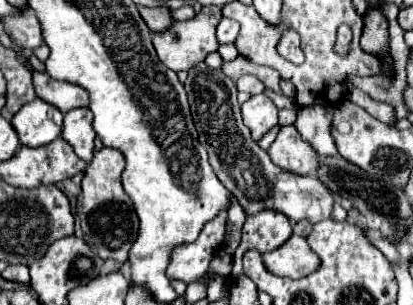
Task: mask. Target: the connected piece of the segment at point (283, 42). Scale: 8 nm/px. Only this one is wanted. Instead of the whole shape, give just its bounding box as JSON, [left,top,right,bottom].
[278,31,304,65]

